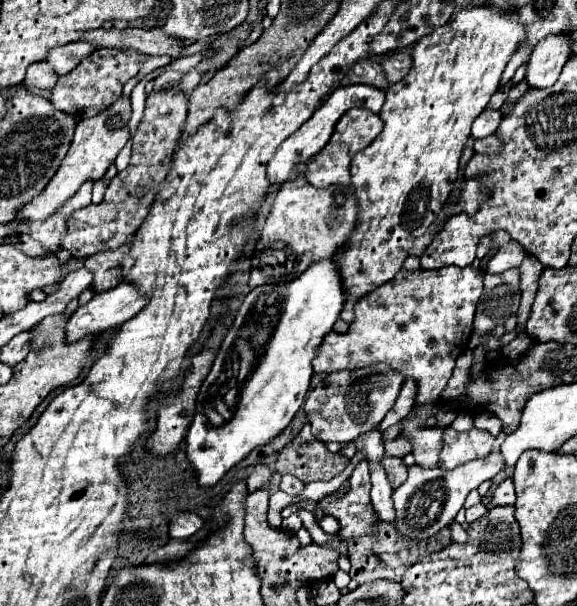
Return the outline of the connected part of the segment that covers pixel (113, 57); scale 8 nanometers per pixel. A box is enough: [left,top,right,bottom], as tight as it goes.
[51,50,145,120]

